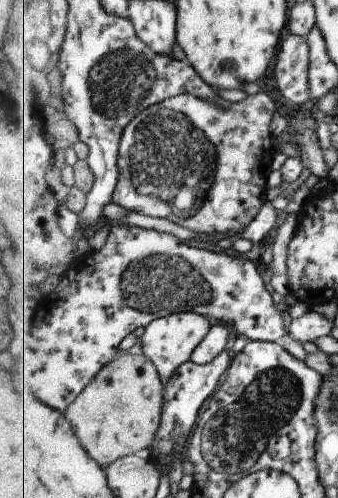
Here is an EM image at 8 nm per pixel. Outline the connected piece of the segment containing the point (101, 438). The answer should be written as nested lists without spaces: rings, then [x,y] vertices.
[[[121,352],[84,389],[84,393],[64,411],[81,443],[103,468],[119,458],[145,454],[160,430],[165,383],[160,371],[145,355]]]

